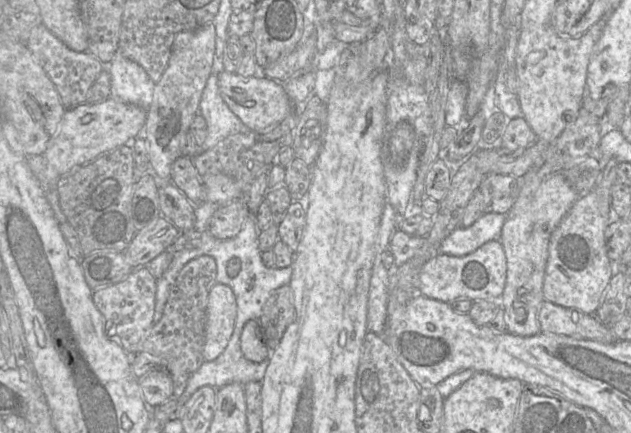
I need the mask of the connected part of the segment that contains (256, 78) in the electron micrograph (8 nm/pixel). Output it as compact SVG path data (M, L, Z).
M224 70L218 75L219 90L224 102L240 121L253 131L273 129L294 112L294 106L282 82L270 79L262 73L243 77Z

